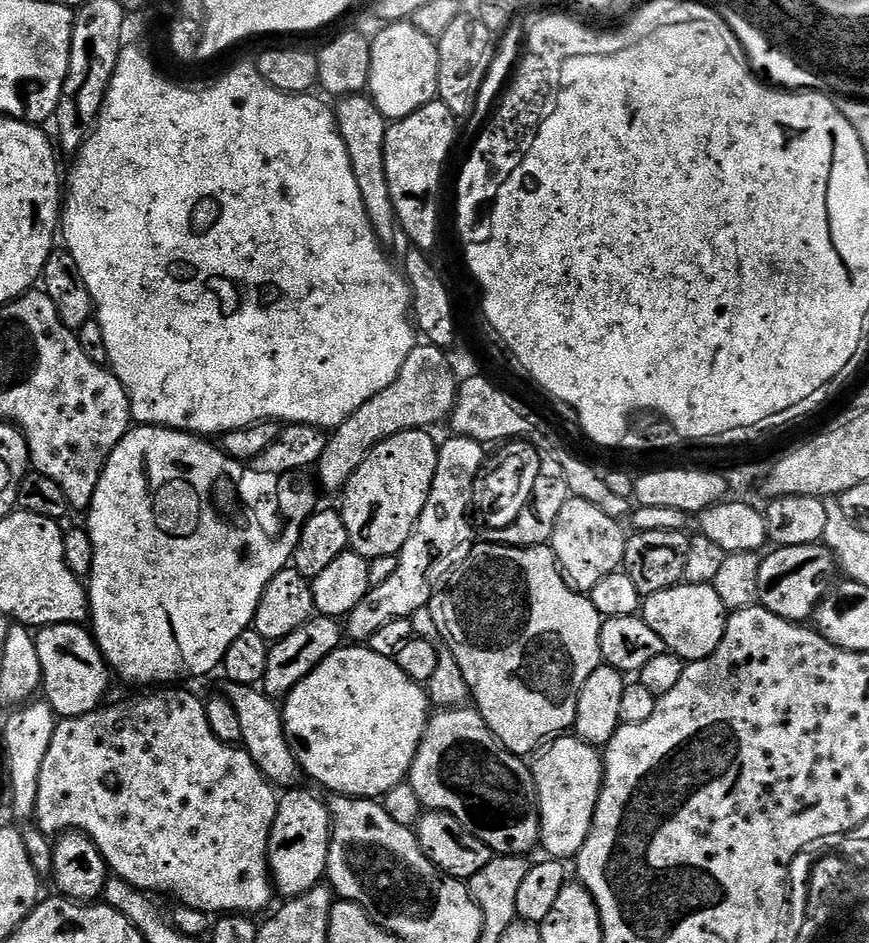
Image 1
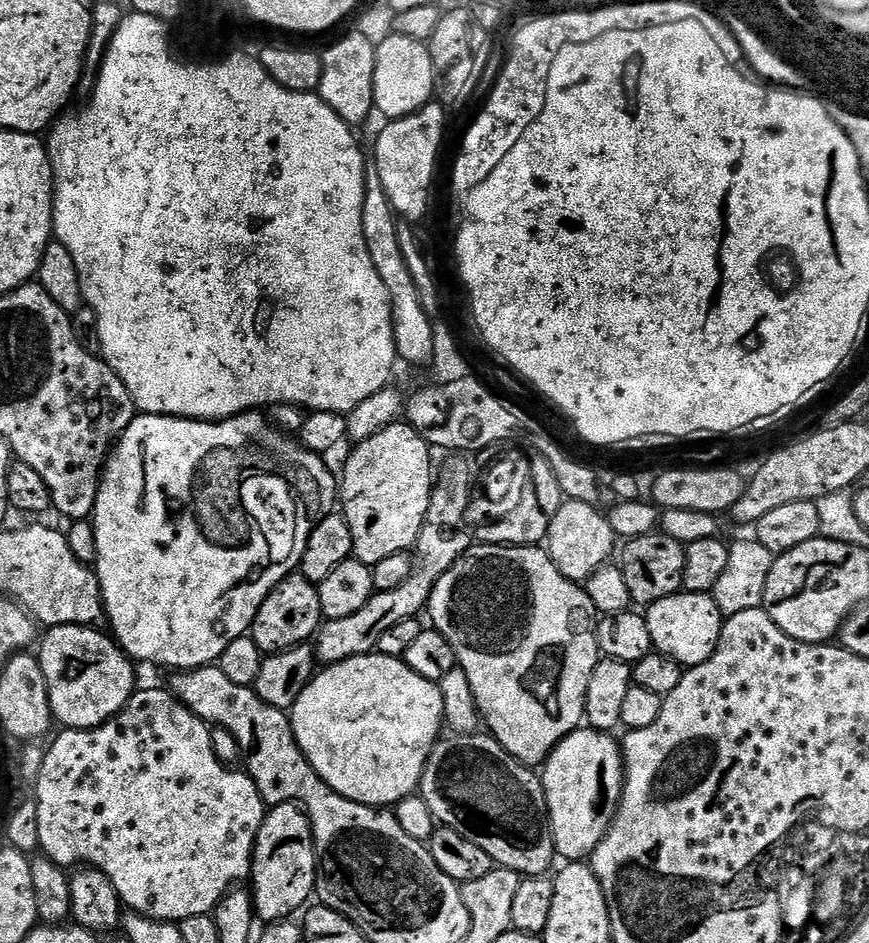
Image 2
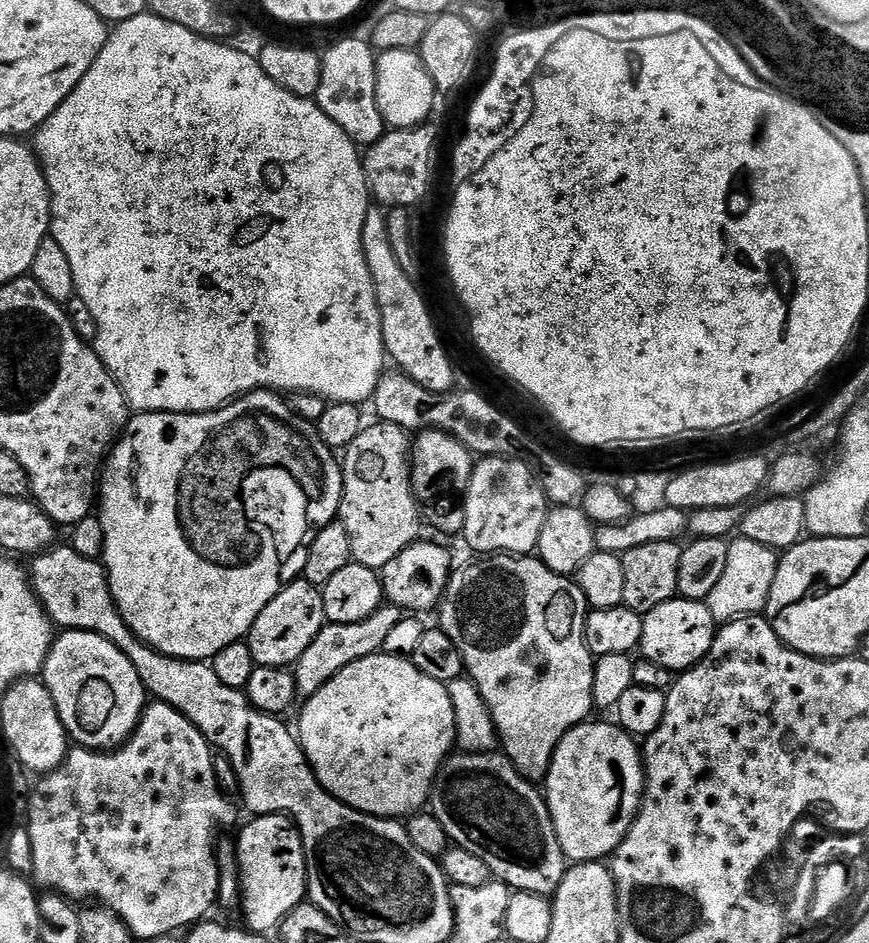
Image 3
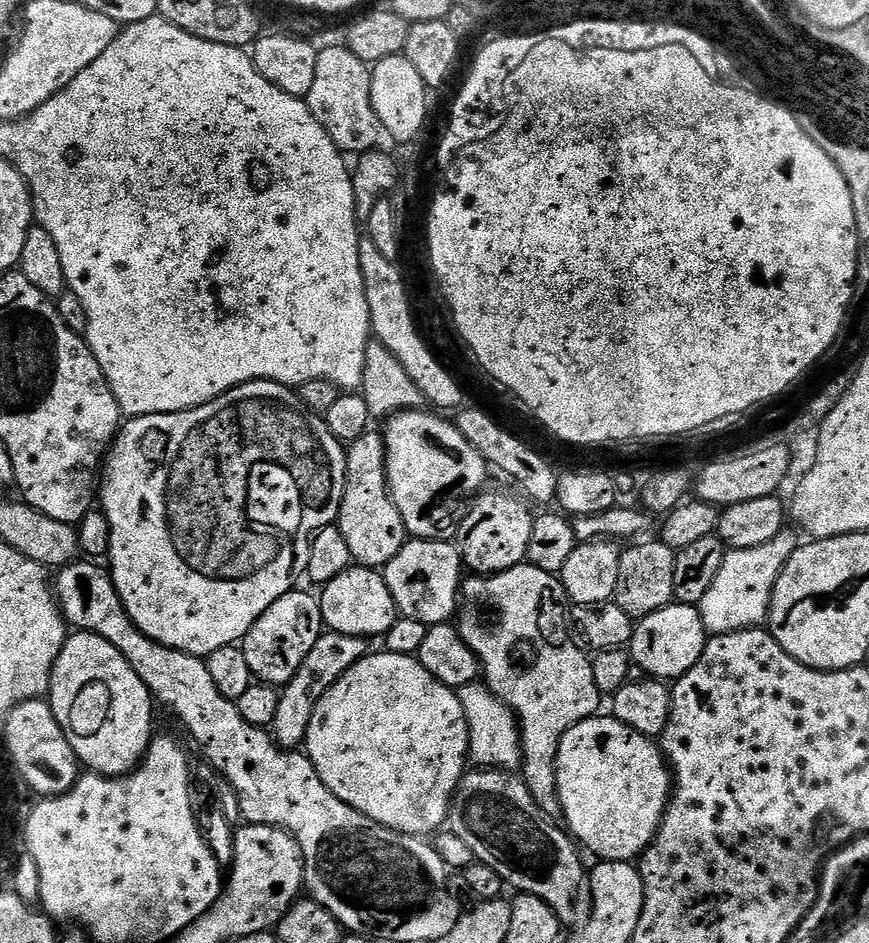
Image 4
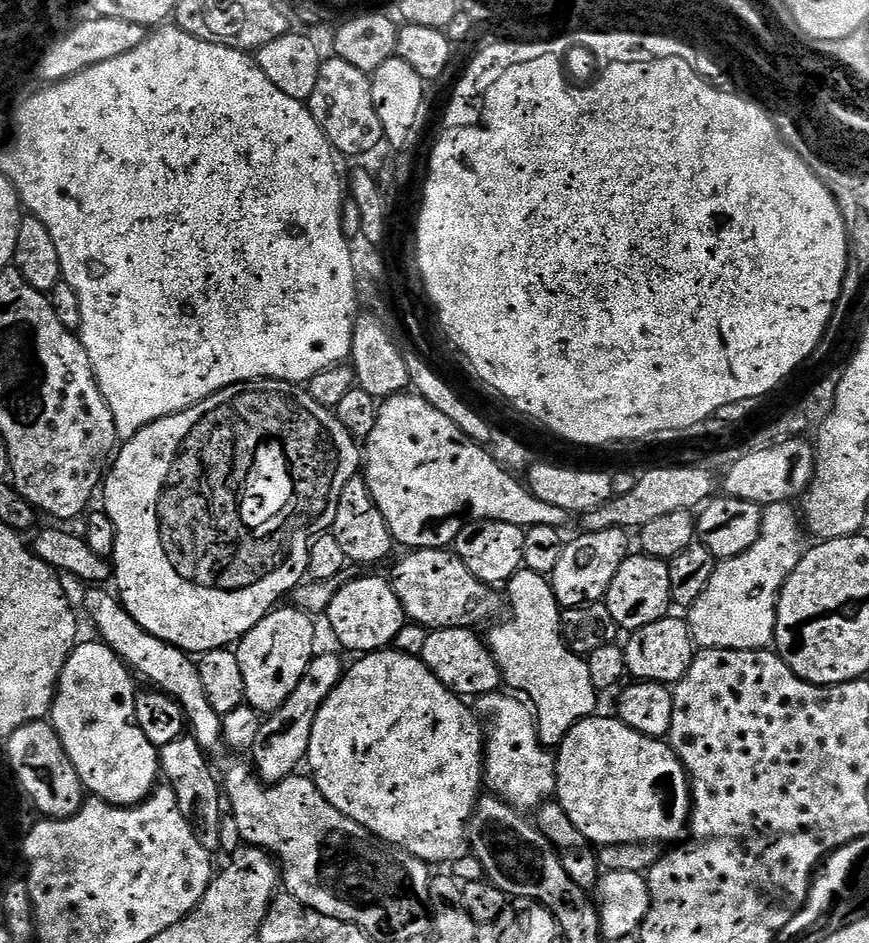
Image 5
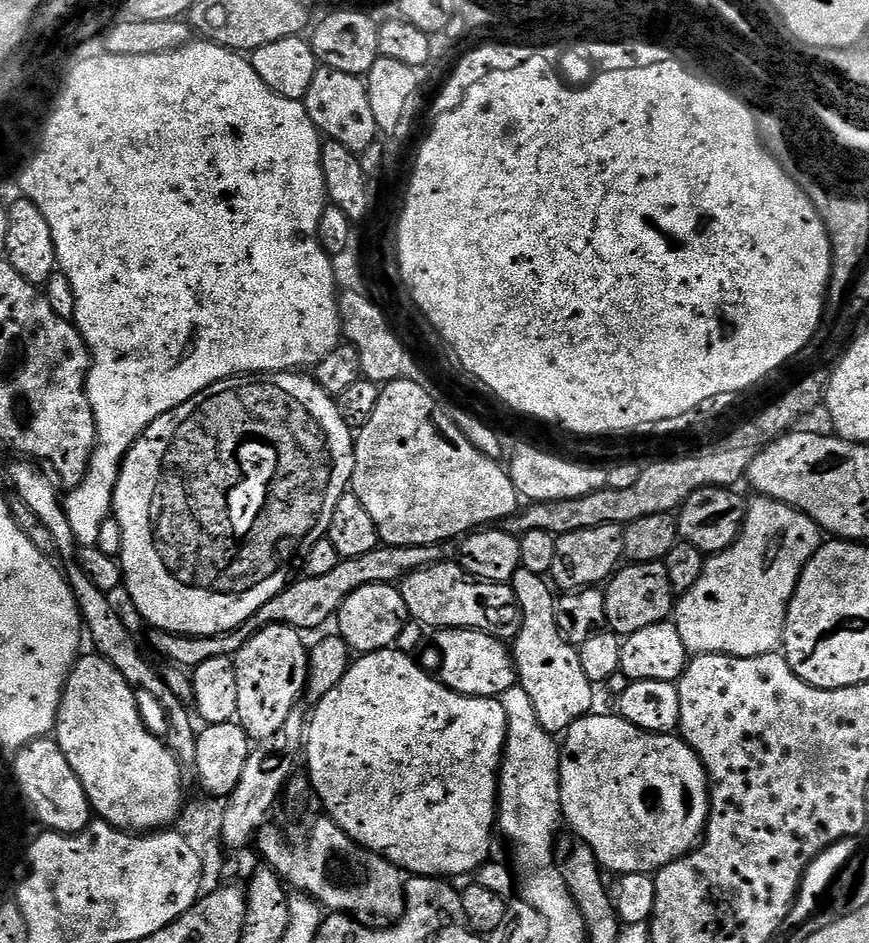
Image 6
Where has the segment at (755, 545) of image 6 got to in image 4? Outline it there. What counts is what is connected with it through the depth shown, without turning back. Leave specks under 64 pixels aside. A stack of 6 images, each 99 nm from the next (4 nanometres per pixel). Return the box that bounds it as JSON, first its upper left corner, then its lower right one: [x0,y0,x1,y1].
[698,531,798,636]

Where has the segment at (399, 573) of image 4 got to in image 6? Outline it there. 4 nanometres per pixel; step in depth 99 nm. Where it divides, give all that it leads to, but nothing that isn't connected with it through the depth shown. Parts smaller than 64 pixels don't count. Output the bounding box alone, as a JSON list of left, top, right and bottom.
[399,562,522,642]

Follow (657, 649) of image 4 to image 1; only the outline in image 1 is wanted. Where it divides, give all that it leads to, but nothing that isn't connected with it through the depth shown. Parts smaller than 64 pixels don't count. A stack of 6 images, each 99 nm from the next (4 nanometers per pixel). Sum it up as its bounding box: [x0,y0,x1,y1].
[642,582,730,662]

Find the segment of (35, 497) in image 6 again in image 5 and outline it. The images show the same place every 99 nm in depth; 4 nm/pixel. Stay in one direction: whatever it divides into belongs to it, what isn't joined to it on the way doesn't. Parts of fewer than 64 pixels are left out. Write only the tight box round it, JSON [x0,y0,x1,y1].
[159,736,223,853]

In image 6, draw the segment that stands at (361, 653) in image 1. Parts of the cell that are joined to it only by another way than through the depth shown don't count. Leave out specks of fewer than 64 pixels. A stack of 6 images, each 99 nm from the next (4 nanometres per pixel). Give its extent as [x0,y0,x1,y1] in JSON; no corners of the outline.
[306,646,508,878]

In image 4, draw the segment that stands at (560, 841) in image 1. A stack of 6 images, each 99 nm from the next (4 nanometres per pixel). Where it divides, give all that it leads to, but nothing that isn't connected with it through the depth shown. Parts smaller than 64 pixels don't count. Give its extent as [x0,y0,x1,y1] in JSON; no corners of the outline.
[556,714,674,861]

